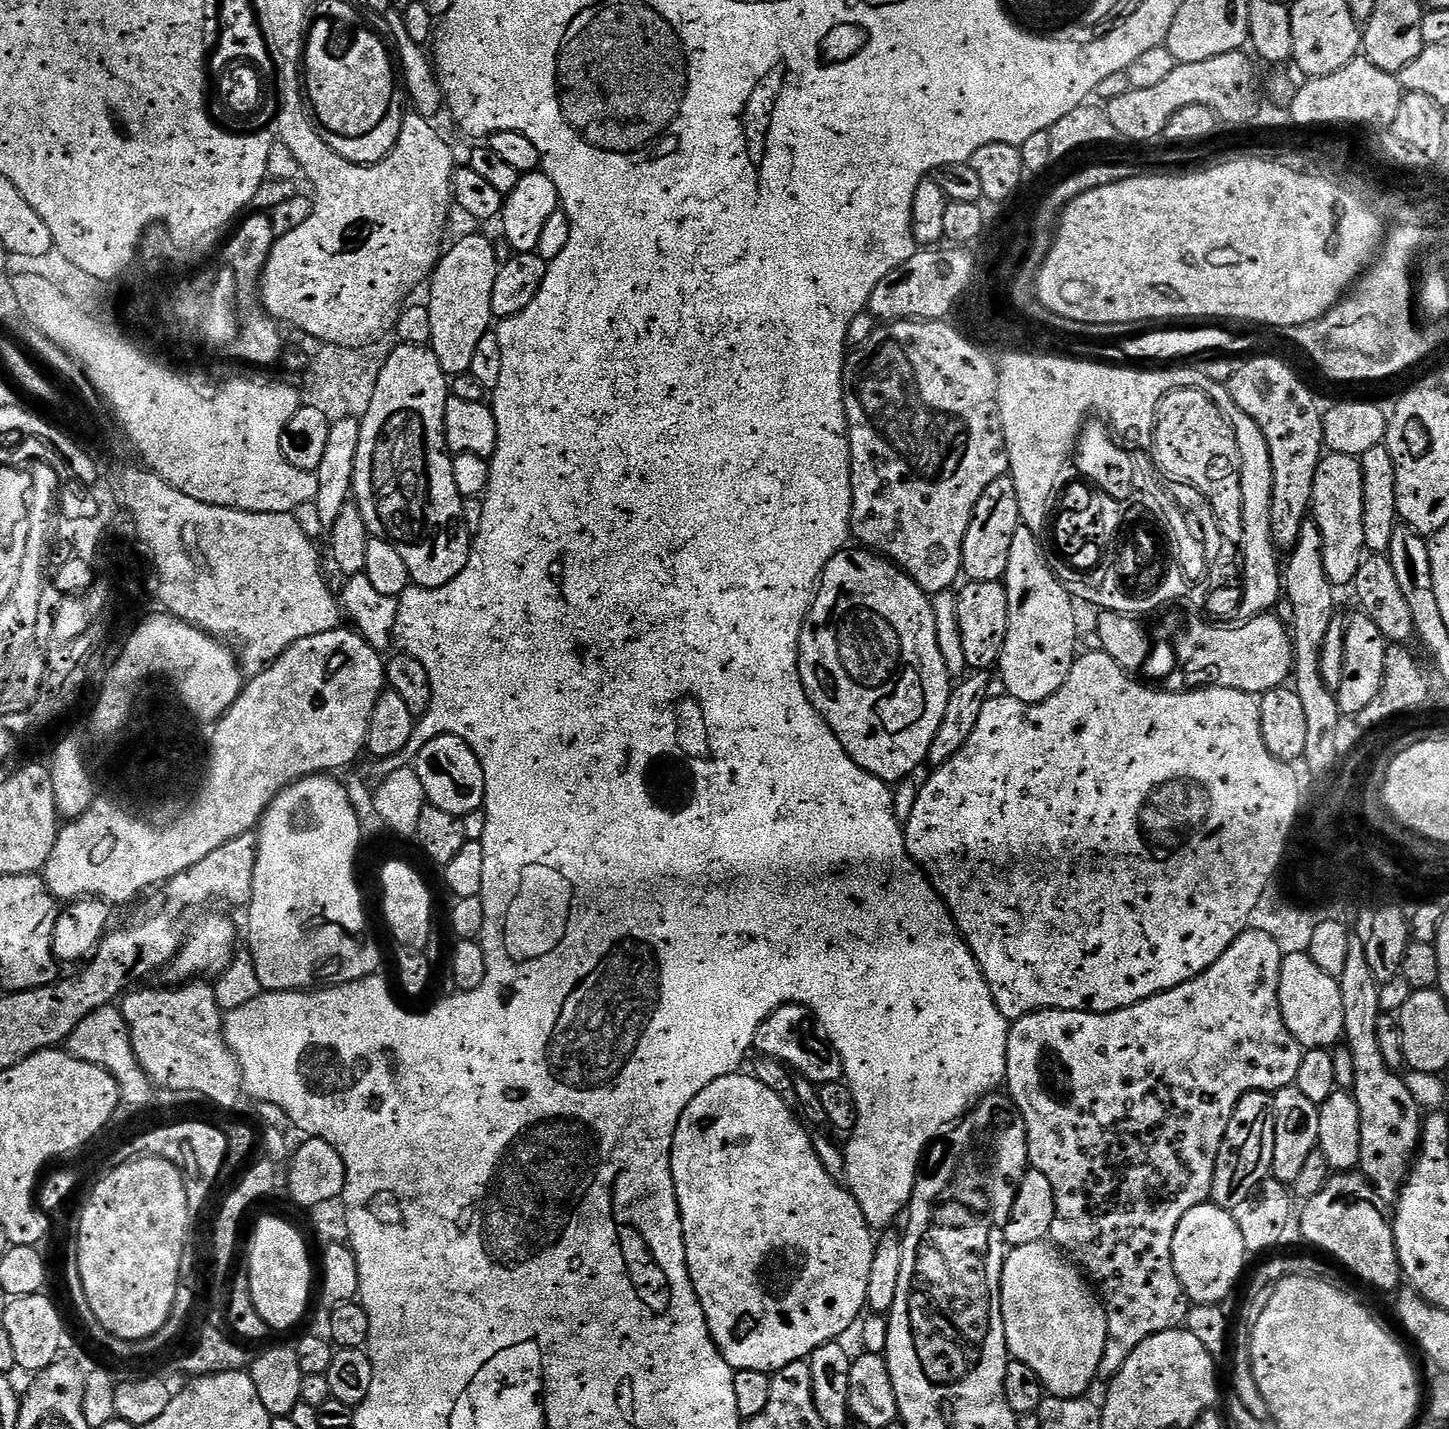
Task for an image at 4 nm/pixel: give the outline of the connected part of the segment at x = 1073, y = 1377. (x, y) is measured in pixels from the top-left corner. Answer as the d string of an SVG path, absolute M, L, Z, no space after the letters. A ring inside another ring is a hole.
M1048 1242L1011 1249L1004 1258L1000 1301L1009 1357L1018 1362L1026 1362L1026 1366L1030 1366L1030 1370L1042 1378L1042 1386L1048 1396L1074 1400L1083 1397L1087 1393L1084 1391L1092 1383L1097 1383L1098 1366L1108 1341L1108 1315L1104 1301L1094 1291L1085 1273L1063 1258L1065 1259L1061 1249Z

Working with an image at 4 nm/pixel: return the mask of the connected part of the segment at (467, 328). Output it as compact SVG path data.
M464 236L452 249L441 255L440 263L430 277L428 301L426 307L430 314L430 345L433 354L438 358L438 366L442 366L445 376L462 376L471 373L474 362L474 350L478 350L478 342L490 331L494 324L492 314L492 295L494 294L494 278L500 273L501 261L496 260L496 248L484 236Z

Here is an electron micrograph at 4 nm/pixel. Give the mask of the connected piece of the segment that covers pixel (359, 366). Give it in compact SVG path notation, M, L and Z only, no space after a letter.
M387 339L378 340L361 348L343 348L337 344L324 346L320 353L310 360L308 373L304 376L302 400L307 407L322 410L329 422L350 417L362 418L366 410L370 410L370 398L374 398L374 386L378 386L378 374L382 374L382 366L392 357L393 345Z

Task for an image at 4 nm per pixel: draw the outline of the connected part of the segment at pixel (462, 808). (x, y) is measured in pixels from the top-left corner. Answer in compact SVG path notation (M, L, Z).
M439 736L426 742L426 746L422 746L422 750L414 758L414 771L431 807L446 810L458 817L483 809L486 790L484 771L474 750L466 742L462 742L462 738Z

